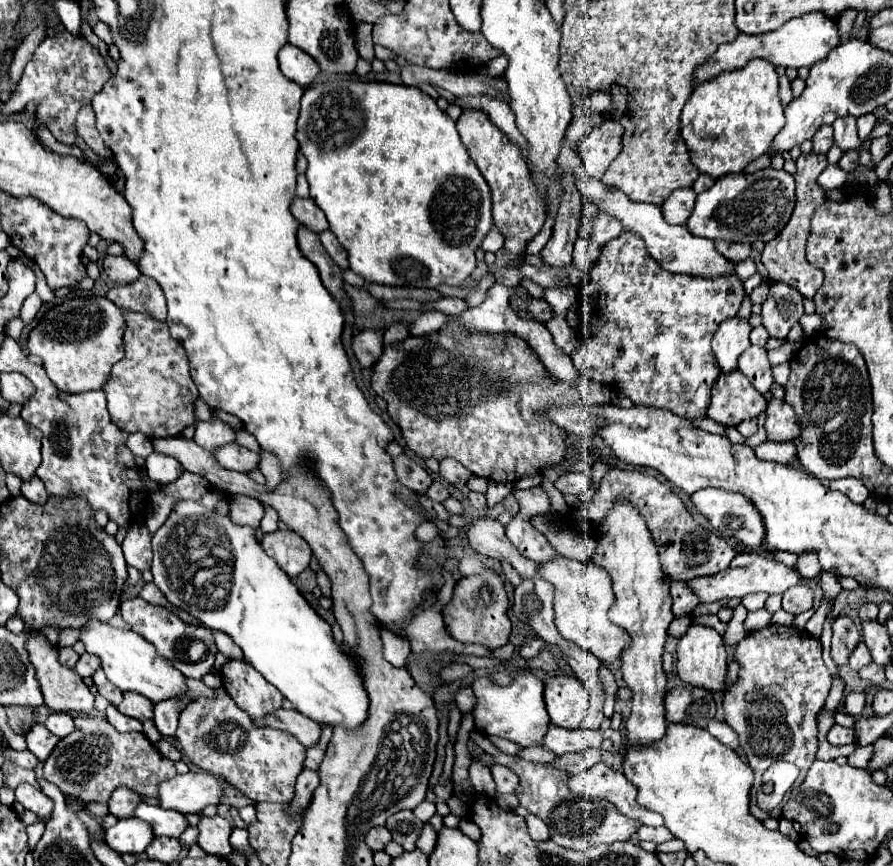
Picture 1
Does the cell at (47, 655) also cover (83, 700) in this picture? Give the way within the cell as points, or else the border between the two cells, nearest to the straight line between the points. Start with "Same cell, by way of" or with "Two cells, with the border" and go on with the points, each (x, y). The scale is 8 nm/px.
Same cell, by way of (58, 689)

